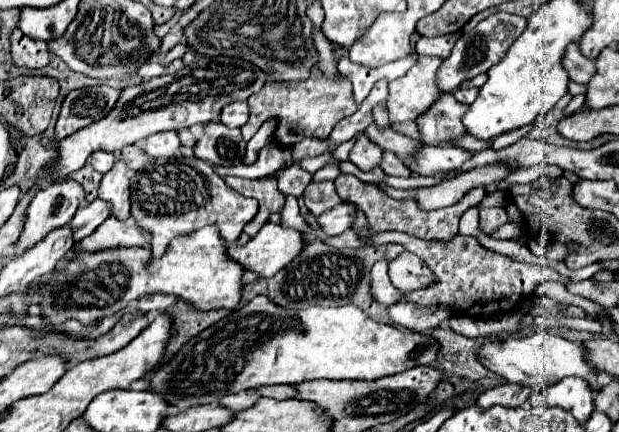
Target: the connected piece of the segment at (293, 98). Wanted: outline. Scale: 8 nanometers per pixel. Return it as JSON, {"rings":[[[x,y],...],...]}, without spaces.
{"rings":[[[320,72],[312,74],[308,80],[302,80],[298,84],[270,80],[262,86],[258,94],[248,98],[248,106],[250,106],[250,120],[242,126],[242,136],[250,140],[268,118],[278,118],[278,128],[274,136],[278,138],[278,142],[282,142],[282,146],[292,146],[294,142],[306,136],[328,138],[332,128],[342,118],[354,114],[358,108],[352,98],[352,82],[346,76],[336,74],[328,78]]]}

